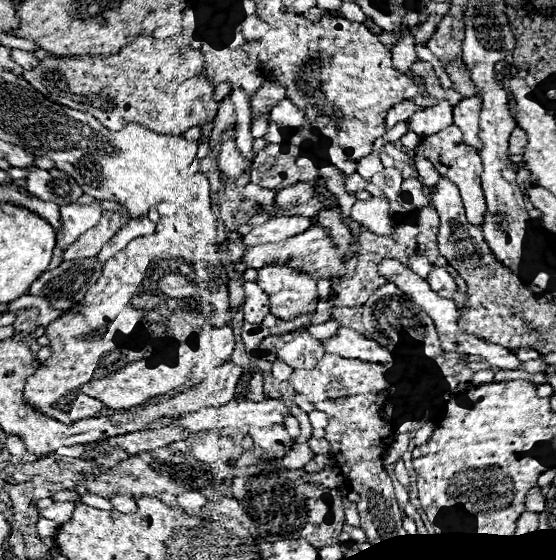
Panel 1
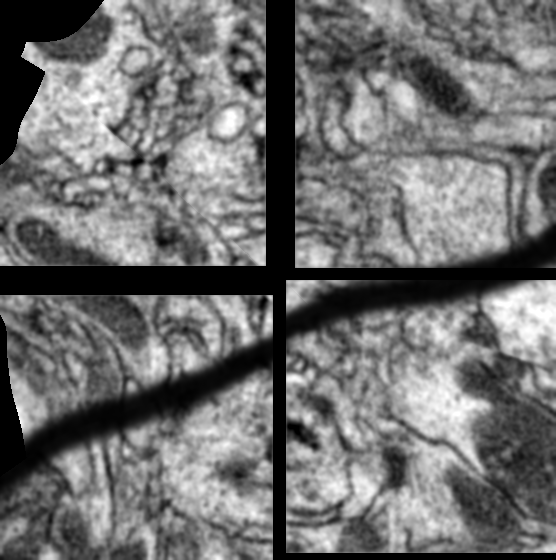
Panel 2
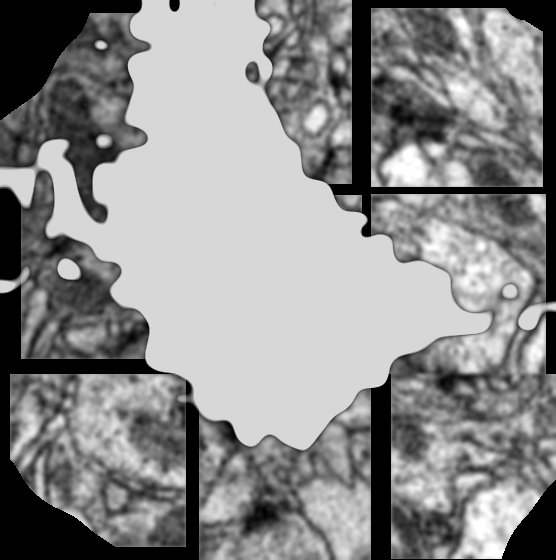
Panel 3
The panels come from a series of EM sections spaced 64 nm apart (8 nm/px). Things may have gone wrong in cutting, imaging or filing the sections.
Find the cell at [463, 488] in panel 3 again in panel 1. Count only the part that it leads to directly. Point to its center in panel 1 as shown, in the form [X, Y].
[75, 219]

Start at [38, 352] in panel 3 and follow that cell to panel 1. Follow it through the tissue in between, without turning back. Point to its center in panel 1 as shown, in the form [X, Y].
[467, 116]

